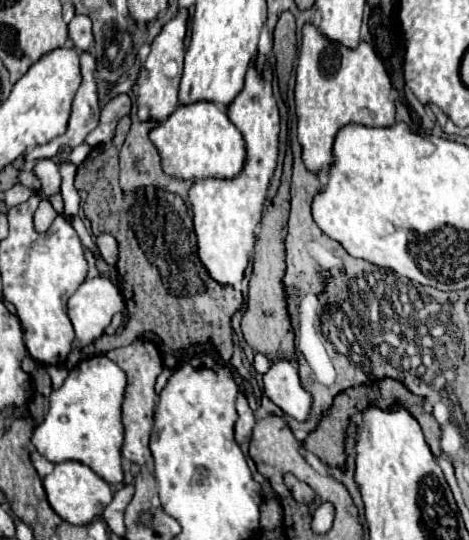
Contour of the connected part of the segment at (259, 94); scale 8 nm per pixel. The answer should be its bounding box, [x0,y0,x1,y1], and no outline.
[189,64,279,286]

